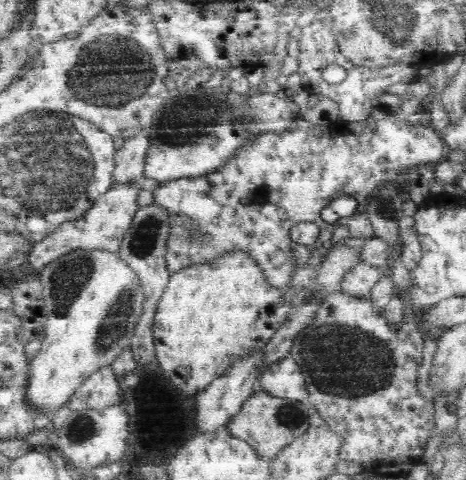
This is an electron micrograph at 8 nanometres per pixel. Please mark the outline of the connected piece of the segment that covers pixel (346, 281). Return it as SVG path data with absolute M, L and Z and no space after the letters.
M361 261L346 272L346 275L342 278L341 288L356 297L370 298L372 287L377 284L383 273L383 268Z

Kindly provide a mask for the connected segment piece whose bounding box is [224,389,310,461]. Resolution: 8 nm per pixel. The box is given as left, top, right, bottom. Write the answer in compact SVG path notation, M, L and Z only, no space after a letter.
M259 389L242 405L242 408L224 425L230 435L248 441L262 458L274 461L297 436L304 433L309 410L305 402L270 396Z

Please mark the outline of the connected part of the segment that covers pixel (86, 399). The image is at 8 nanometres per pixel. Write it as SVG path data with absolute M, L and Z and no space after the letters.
M107 364L92 372L84 384L72 393L66 408L104 408L117 403L121 398L120 379L112 364Z

